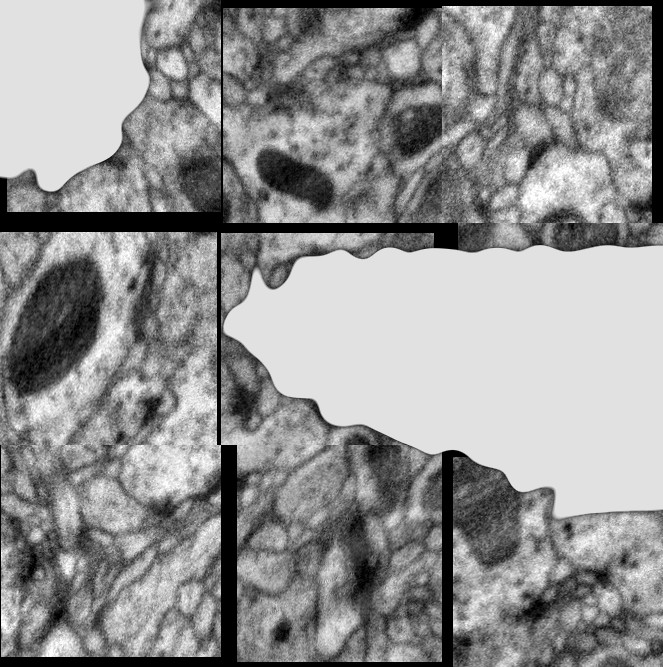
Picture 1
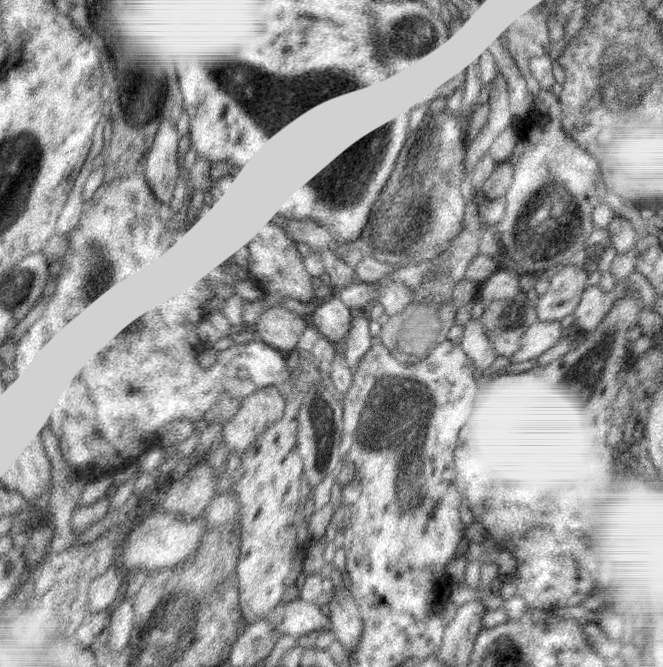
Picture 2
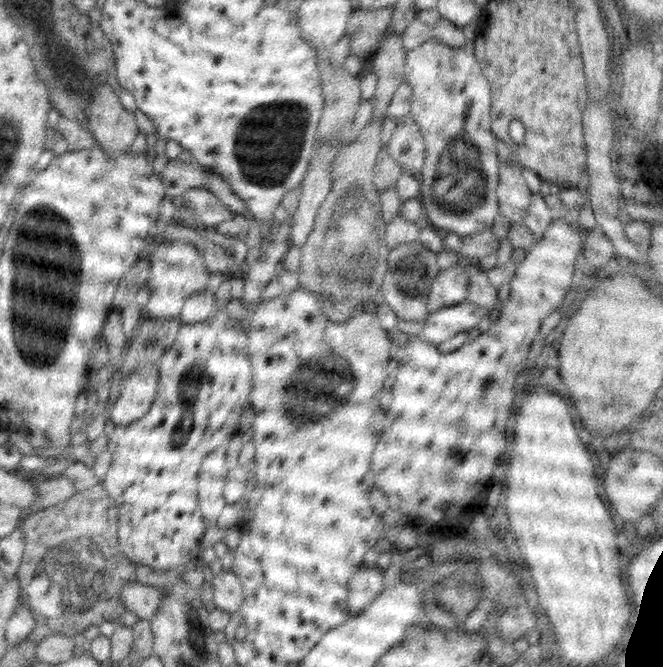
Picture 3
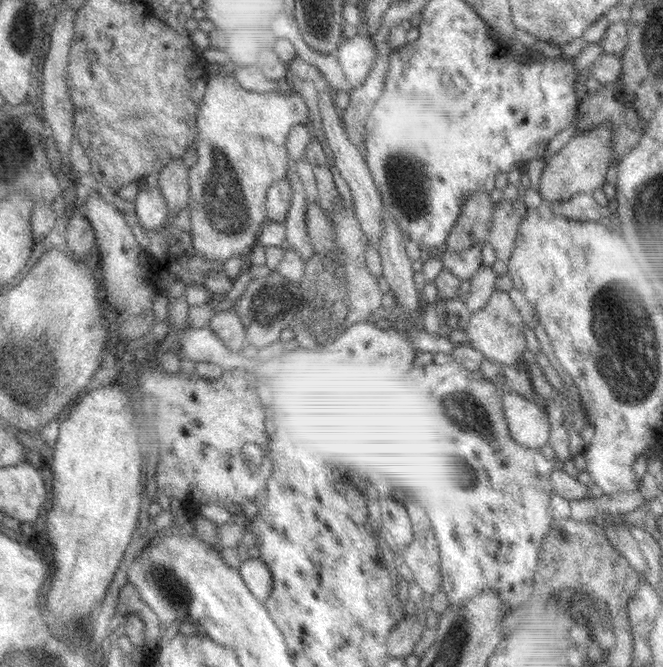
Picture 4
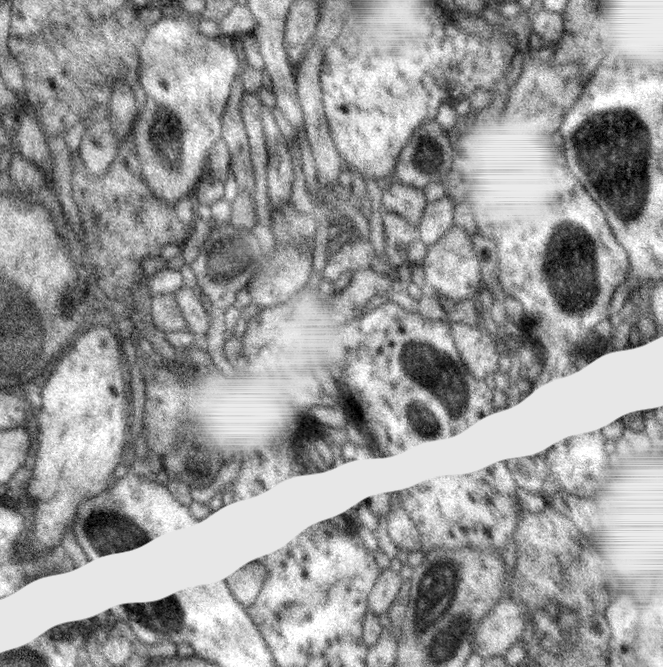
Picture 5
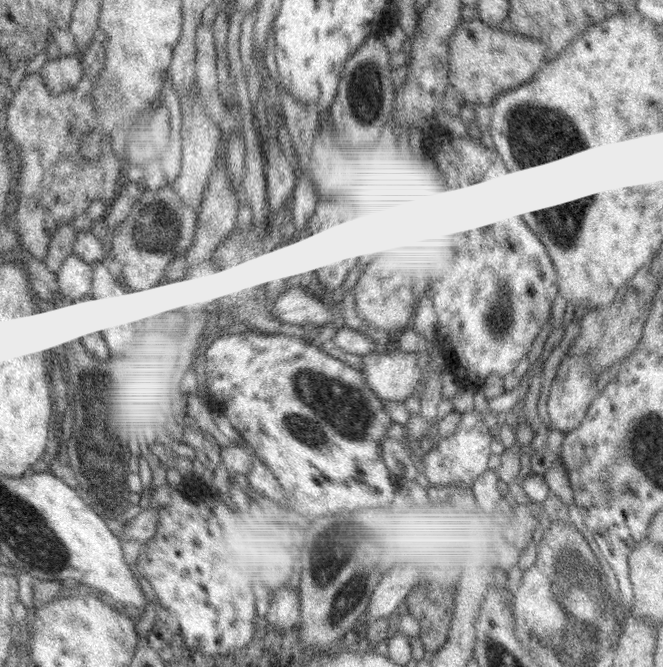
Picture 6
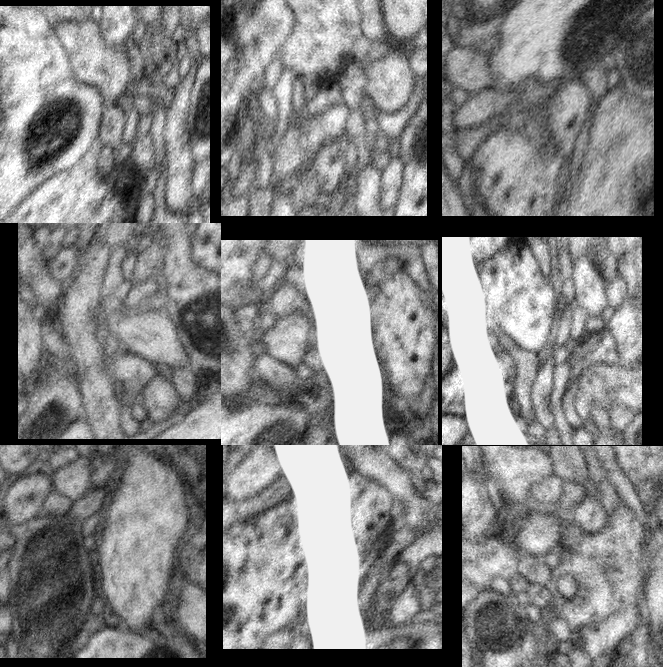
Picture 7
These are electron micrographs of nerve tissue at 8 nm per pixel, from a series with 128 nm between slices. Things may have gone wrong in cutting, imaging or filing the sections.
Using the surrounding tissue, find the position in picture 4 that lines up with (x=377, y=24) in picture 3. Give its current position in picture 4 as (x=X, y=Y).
(x=321, y=78)

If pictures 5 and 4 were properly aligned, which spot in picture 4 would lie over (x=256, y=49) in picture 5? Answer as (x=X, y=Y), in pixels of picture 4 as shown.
(x=306, y=96)

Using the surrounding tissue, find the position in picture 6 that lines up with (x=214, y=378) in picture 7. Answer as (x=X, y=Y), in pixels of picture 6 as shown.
(x=360, y=615)

